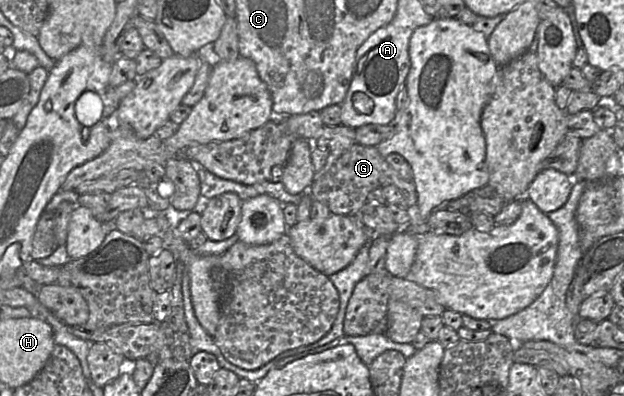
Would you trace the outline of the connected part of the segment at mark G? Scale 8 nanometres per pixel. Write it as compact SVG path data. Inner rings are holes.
M355 143L345 152L331 152L326 164L314 173L310 194L313 199L328 206L332 214L354 215L366 202L368 194L385 185L397 187L408 207L417 203L417 194L412 181L402 179L380 155L376 146Z

